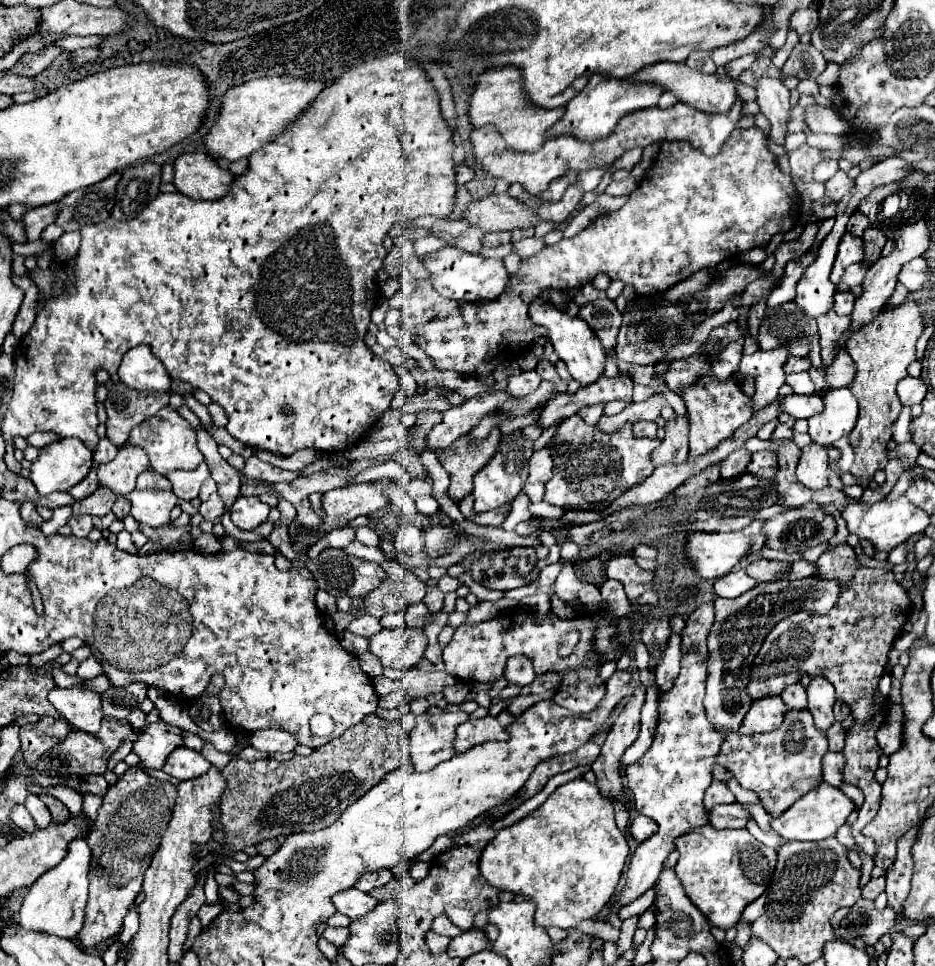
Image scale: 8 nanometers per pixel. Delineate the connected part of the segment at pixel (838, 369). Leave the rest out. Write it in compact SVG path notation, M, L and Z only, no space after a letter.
M843 352L841 356L837 356L837 360L833 362L833 368L829 368L829 376L827 376L827 386L829 388L845 388L853 382L857 372L855 362L851 360L851 356L847 352Z

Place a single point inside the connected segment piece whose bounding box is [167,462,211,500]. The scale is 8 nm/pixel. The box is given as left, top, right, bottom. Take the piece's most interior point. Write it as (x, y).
(186, 485)

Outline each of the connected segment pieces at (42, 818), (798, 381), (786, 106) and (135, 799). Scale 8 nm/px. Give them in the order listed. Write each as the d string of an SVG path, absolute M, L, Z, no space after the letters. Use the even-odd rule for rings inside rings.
M29 796L29 800L25 800L25 808L31 812L33 820L37 822L37 826L41 830L45 830L49 824L51 824L51 814L49 814L49 808L39 800L39 796Z
M808 372L786 374L785 383L791 386L796 394L814 393L814 384Z
M767 76L755 80L755 92L757 92L759 112L765 114L771 122L771 138L777 144L785 144L787 118L791 112L789 90L783 86L781 80Z
M131 766L115 784L109 786L99 816L89 830L93 848L93 870L89 872L89 902L85 924L79 932L81 946L91 950L105 938L111 938L123 926L123 918L141 892L145 870L157 852L163 834L169 828L177 786L149 776L141 766Z

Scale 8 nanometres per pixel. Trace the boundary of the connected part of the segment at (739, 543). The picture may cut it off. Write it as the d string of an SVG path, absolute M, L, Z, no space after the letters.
M693 532L687 556L701 578L721 578L751 552L751 542L743 532Z

